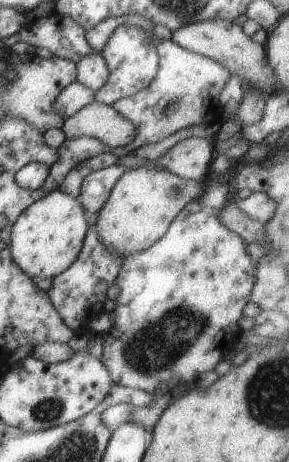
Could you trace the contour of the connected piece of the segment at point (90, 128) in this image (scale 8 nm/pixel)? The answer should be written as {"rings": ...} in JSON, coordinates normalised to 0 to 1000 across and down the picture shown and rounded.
{"rings":[[[332,219],[294,227],[284,236],[263,240],[256,249],[242,249],[211,277],[235,303],[298,292],[346,294],[370,314],[394,314],[398,318],[443,314],[471,297],[471,275],[436,253],[426,253],[384,227]]]}

